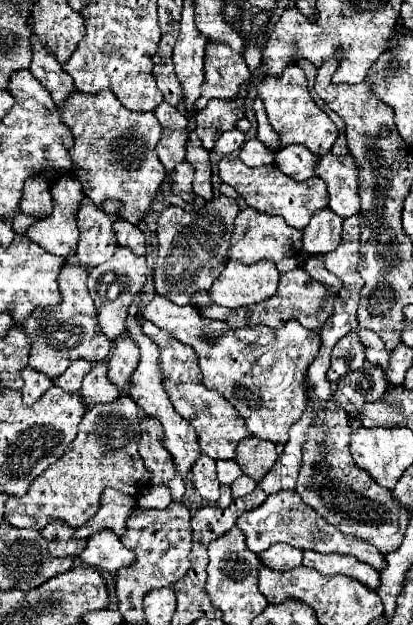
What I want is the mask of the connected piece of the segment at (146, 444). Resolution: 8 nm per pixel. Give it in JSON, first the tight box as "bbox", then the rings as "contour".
{"bbox":[139,417,185,501],"contour":[[[153,417],[141,419],[141,441],[139,441],[139,455],[153,475],[153,483],[165,483],[171,489],[173,501],[181,501],[185,493],[185,483],[179,471],[173,467],[173,459],[169,459],[169,451],[163,447],[163,431],[161,423]]]}

